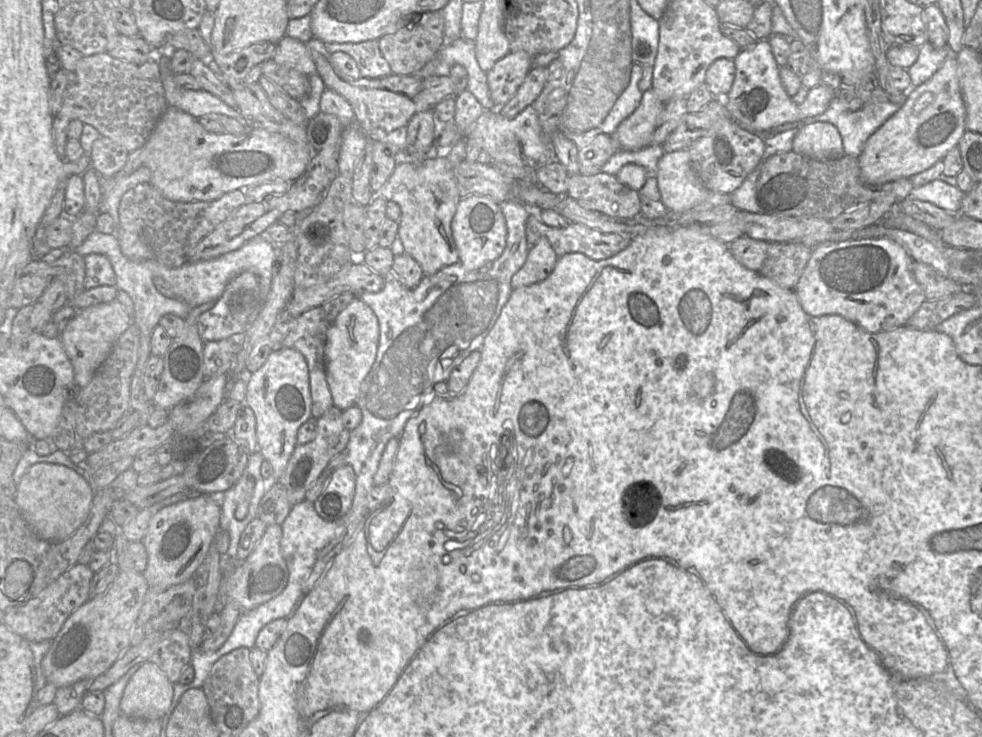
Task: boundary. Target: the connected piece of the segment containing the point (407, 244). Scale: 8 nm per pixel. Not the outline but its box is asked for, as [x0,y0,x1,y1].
[379,149,461,276]

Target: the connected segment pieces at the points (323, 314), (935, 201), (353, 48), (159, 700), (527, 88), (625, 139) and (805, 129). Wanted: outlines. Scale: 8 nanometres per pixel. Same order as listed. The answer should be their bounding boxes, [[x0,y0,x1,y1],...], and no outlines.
[[267,293,357,418],[907,180,965,213],[324,40,392,78],[121,663,174,720],[497,67,546,119],[611,88,663,150],[792,122,845,160]]

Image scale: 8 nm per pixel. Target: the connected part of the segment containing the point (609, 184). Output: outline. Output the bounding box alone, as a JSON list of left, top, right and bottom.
[566,173,641,219]

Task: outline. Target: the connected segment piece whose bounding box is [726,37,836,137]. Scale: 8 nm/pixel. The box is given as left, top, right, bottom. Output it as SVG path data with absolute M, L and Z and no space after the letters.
M757 40L750 48L742 48L733 59L735 78L727 93L726 107L731 117L744 129L757 134L769 135L773 128L788 122L800 122L806 118L822 114L836 90L821 83L810 88L805 100L797 105L786 93L779 76L778 66L767 40Z

